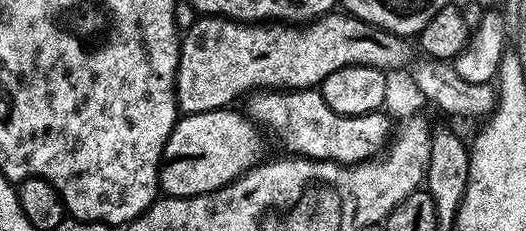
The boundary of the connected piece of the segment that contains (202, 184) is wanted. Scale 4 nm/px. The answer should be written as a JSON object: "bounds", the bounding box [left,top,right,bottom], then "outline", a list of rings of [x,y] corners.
{"bounds":[160,109,261,199],"outline":[[[230,109],[209,113],[191,113],[180,120],[171,133],[169,147],[165,154],[165,164],[160,172],[160,188],[166,196],[185,199],[216,193],[258,166],[261,155],[258,126],[249,117],[247,119],[235,112],[236,110]]]}

